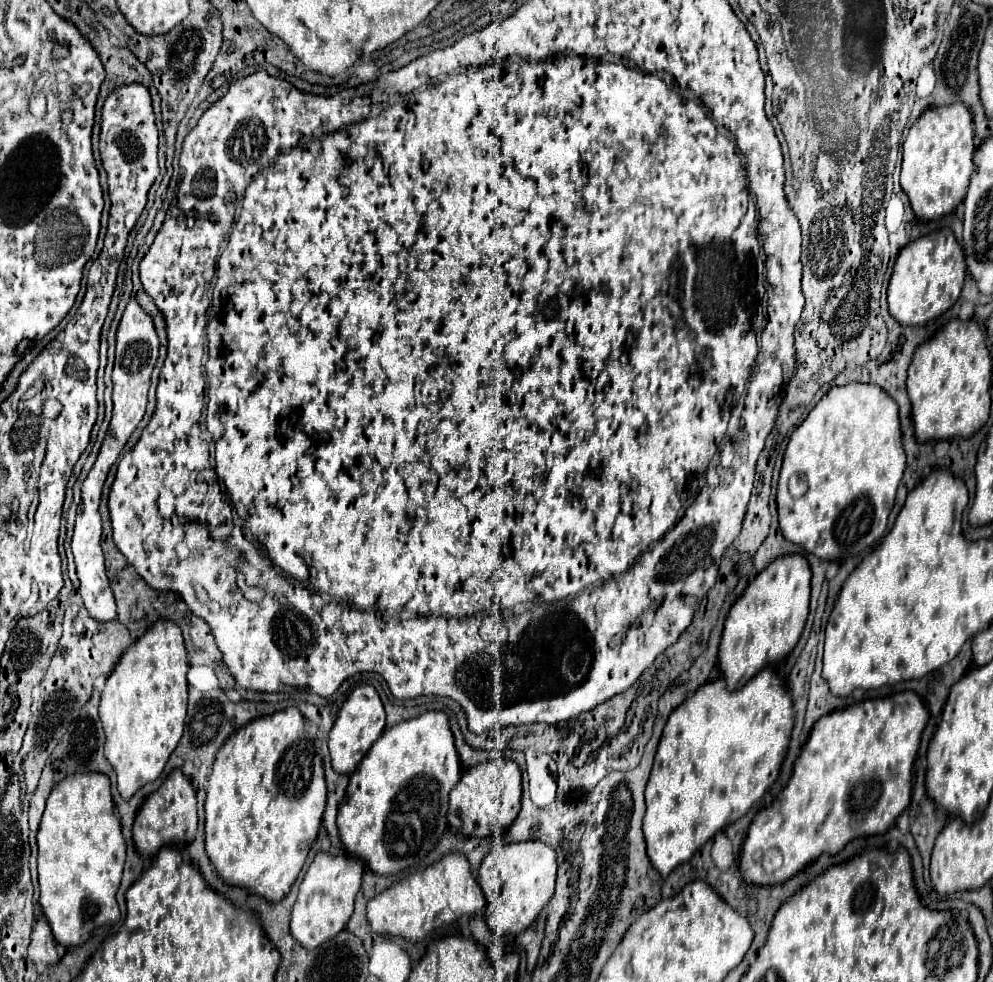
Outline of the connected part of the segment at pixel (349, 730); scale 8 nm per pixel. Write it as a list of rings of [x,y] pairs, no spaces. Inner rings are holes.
[[[368,684],[356,686],[352,690],[352,694],[348,696],[348,700],[344,702],[344,706],[340,708],[334,728],[330,730],[328,748],[330,748],[334,770],[340,774],[352,774],[358,768],[358,764],[362,762],[362,758],[368,754],[372,744],[384,732],[384,722],[386,722],[384,706],[382,706],[382,700],[380,700],[378,692],[374,690],[374,686],[368,686]]]

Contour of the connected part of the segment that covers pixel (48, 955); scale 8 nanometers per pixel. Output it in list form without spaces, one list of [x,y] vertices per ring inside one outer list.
[[[44,918],[38,920],[32,930],[32,942],[28,948],[28,956],[34,964],[48,964],[48,966],[58,964],[58,960],[60,960],[58,952],[56,952],[56,940]]]

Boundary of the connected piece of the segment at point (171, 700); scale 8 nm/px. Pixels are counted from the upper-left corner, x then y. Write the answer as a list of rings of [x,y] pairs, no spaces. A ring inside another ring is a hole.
[[[158,620],[126,650],[106,680],[100,700],[100,722],[106,732],[104,754],[118,774],[118,790],[124,800],[162,774],[182,738],[188,706],[187,672],[180,628],[170,620]]]

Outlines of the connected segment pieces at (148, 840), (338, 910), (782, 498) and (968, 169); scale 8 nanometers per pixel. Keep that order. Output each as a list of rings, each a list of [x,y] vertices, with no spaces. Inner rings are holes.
[[[174,770],[162,782],[162,786],[144,800],[142,808],[138,810],[132,836],[140,854],[154,856],[166,844],[190,844],[196,836],[196,824],[196,790],[180,770]]]
[[[318,852],[300,884],[300,894],[292,908],[290,934],[304,948],[318,948],[326,940],[334,938],[340,930],[344,930],[352,916],[354,898],[360,890],[362,876],[364,876],[364,864],[358,858],[346,854],[332,856],[328,852]]]
[[[846,384],[830,388],[830,392],[812,408],[808,418],[794,430],[784,452],[776,494],[782,536],[822,560],[846,560],[874,546],[886,532],[904,468],[906,454],[902,448],[898,404],[894,404],[894,400],[874,384]],[[794,474],[806,474],[808,478],[808,490],[800,498],[794,498],[788,492],[788,480]]]
[[[964,104],[928,108],[910,128],[904,140],[904,162],[900,184],[920,220],[938,220],[956,210],[964,200],[974,172],[974,128]]]

